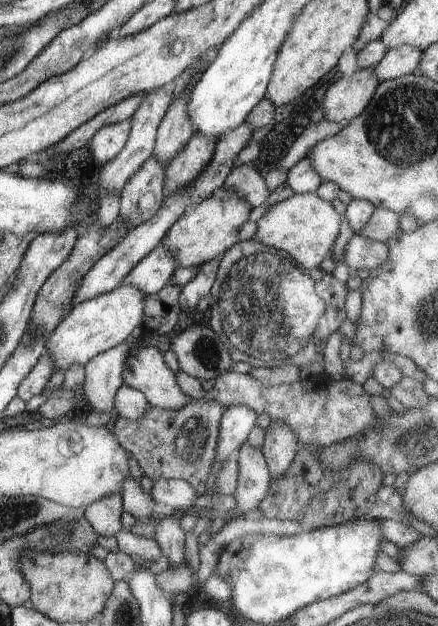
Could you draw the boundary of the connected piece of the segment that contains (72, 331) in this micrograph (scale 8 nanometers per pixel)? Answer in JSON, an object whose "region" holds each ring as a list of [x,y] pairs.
{"region":[[[119,285],[115,290],[103,293],[101,296],[89,299],[81,304],[75,305],[69,314],[55,328],[46,340],[46,352],[48,357],[54,360],[54,370],[67,371],[72,364],[85,366],[94,356],[104,353],[106,350],[121,344],[132,336],[133,330],[139,331],[139,326],[144,322],[144,298],[146,296],[134,286]]]}

